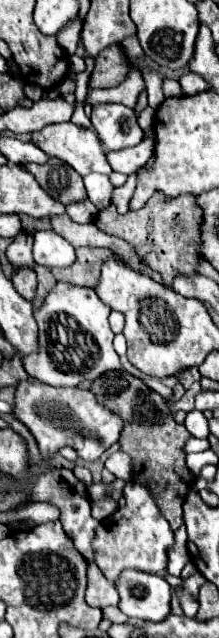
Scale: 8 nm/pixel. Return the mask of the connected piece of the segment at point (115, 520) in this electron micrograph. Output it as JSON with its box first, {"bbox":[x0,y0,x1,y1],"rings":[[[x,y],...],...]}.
{"bbox":[91,481,175,581],"rings":[[[127,481],[123,495],[127,497],[127,505],[99,523],[95,541],[91,543],[95,549],[95,563],[109,581],[117,581],[123,569],[139,569],[145,573],[163,575],[167,569],[167,551],[173,547],[175,539],[167,519],[155,505],[149,481]]]}

